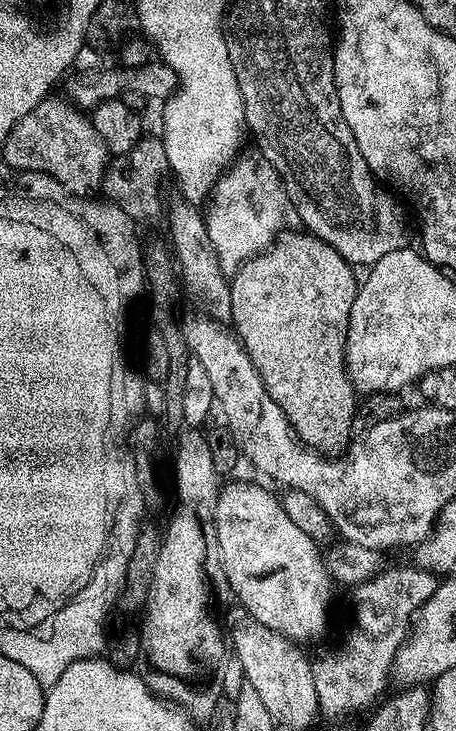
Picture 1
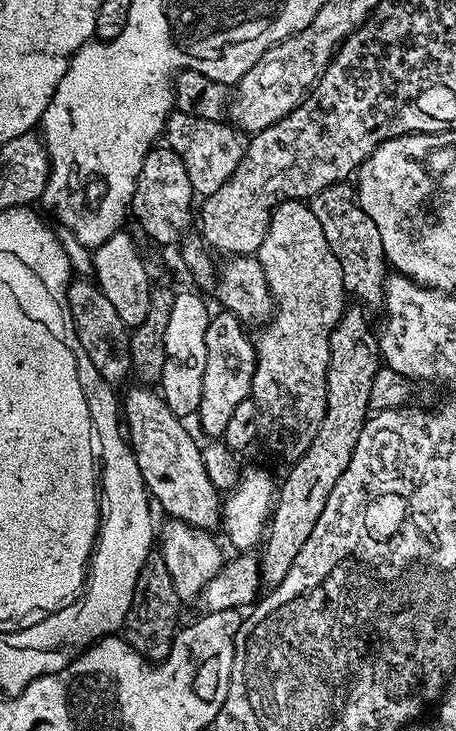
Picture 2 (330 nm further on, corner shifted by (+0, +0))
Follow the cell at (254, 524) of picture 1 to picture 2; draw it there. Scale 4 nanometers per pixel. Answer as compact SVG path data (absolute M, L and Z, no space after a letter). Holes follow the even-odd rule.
M135 386L122 397L122 416L126 421L126 439L131 444L138 470L151 499L161 504L173 520L185 520L190 526L216 530L222 524L222 496L217 492L206 466L202 466L200 444L184 429L185 421L166 406L164 397L152 386Z

